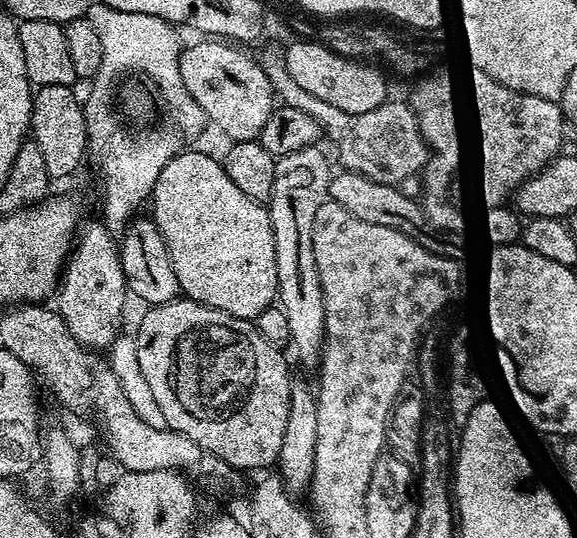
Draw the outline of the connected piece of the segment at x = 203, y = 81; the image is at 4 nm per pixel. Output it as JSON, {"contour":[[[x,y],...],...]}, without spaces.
{"contour":[[[199,41],[192,47],[184,46],[179,53],[180,85],[194,101],[196,109],[208,124],[211,123],[231,143],[246,143],[254,140],[260,128],[271,116],[273,104],[255,80],[246,63],[235,57],[221,41]]]}

